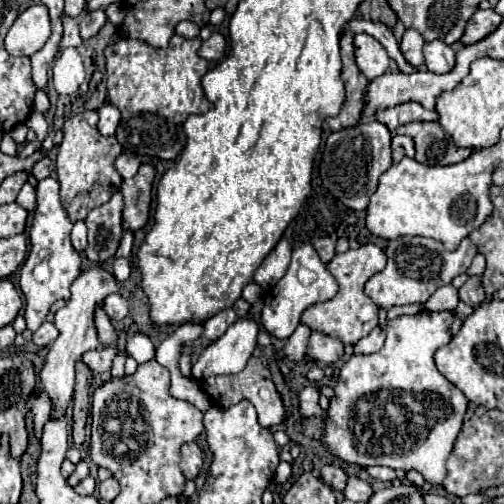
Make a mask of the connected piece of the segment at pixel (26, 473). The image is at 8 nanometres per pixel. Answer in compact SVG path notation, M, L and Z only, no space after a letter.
M28 421L28 433L30 433L30 445L26 453L22 455L22 479L24 479L24 491L34 491L36 487L36 463L40 457L40 441L34 435L32 421Z

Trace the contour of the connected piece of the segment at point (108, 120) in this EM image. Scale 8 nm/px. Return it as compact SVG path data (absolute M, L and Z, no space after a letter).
M104 105L98 109L100 121L98 121L98 131L102 135L114 135L118 123L120 123L120 109L116 109L114 105Z

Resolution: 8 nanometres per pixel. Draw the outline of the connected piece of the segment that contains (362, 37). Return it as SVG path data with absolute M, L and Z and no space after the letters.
M358 33L354 35L354 47L356 47L354 51L356 63L368 79L376 79L390 71L390 57L374 37L366 33Z

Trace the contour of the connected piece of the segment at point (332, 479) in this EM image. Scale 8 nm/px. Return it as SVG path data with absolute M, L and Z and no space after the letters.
M326 465L326 467L322 469L322 479L324 479L330 487L334 487L334 489L338 489L338 491L344 491L346 481L348 481L348 475L346 475L344 469L340 469L340 467L336 467L336 465Z

